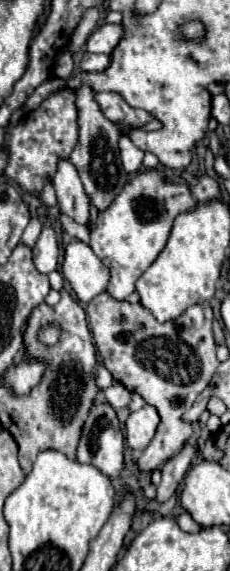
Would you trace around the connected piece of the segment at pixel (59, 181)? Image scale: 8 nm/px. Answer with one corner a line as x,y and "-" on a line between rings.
62,160
58,164
58,172
54,176
54,188
56,188
60,212
70,216
78,224
88,224
90,202
82,188
80,176
70,160

